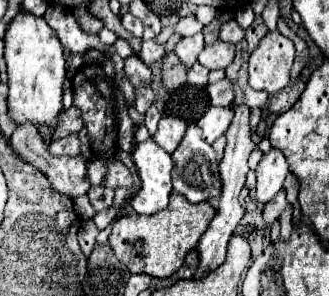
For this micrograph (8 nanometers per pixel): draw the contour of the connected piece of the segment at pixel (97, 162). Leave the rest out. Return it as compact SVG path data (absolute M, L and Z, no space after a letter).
M96 156L88 162L88 180L92 186L100 184L102 178L106 174L106 168L104 168L104 156Z

